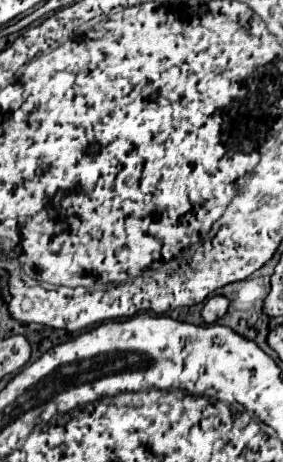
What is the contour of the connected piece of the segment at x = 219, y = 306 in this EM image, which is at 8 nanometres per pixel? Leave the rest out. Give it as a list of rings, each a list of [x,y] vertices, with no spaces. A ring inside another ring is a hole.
[[[214,295],[214,297],[210,297],[208,299],[208,303],[204,305],[204,309],[202,309],[202,319],[210,325],[210,323],[216,323],[226,311],[228,311],[228,305],[230,305],[230,301],[228,301],[228,297],[224,297],[224,295]]]

